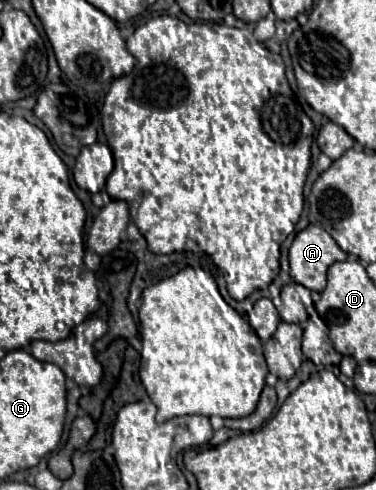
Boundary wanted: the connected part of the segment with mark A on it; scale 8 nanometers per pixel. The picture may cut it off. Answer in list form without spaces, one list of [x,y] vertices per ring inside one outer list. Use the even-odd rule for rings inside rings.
[[[310,224],[296,234],[290,246],[290,276],[308,290],[322,292],[328,268],[338,260],[346,260],[346,256],[322,226]]]

